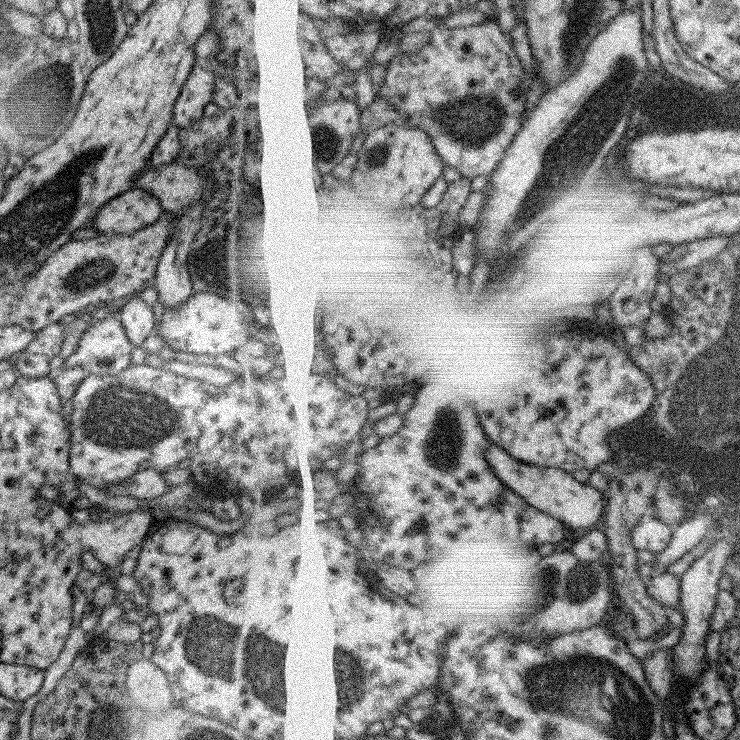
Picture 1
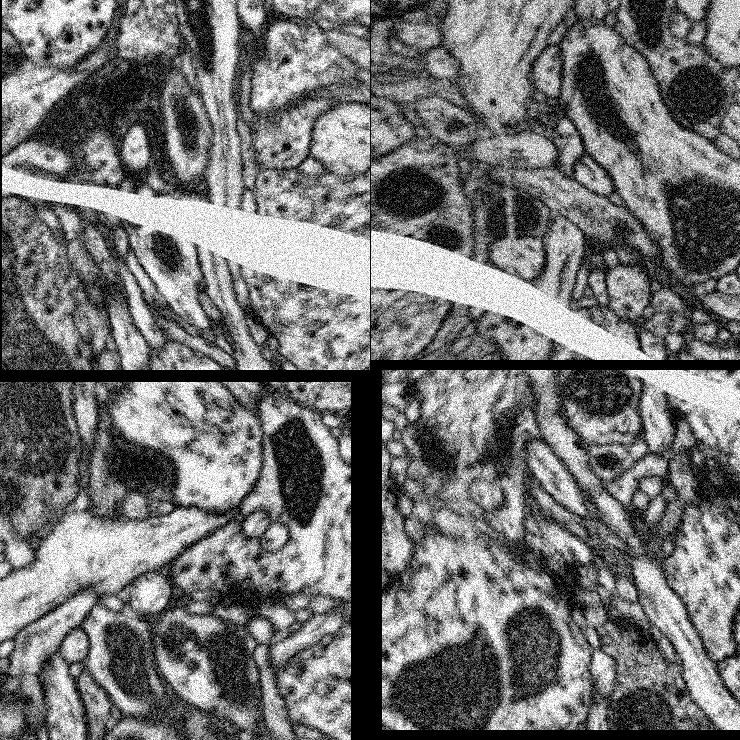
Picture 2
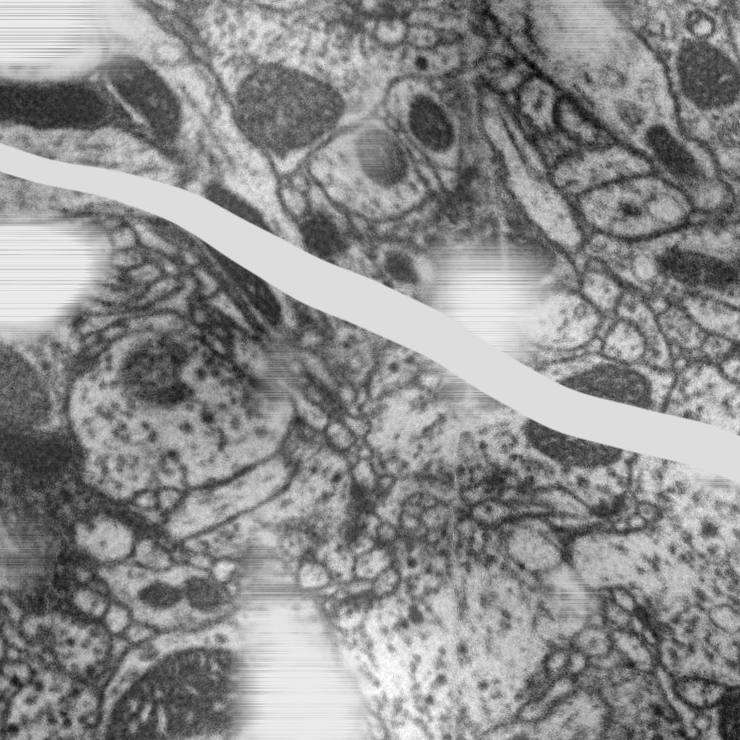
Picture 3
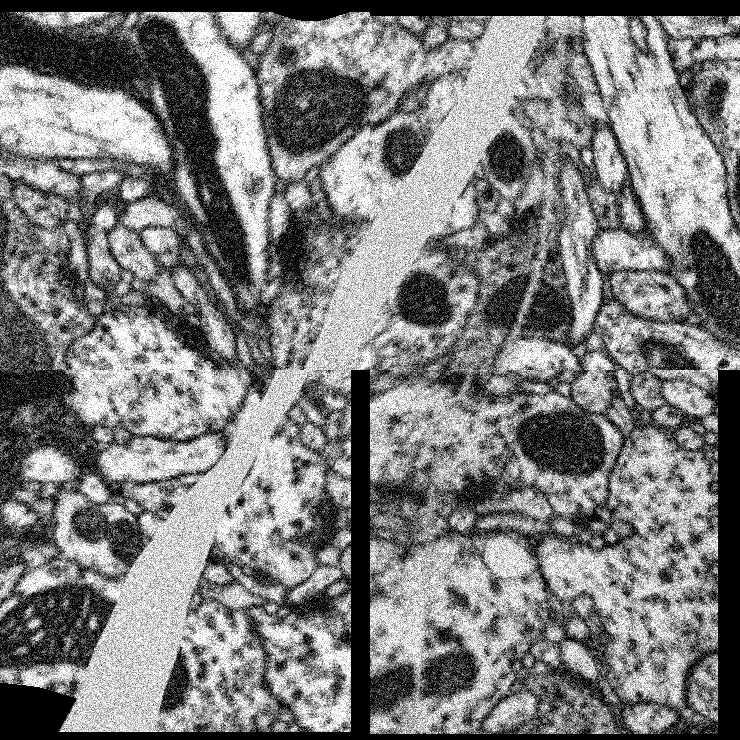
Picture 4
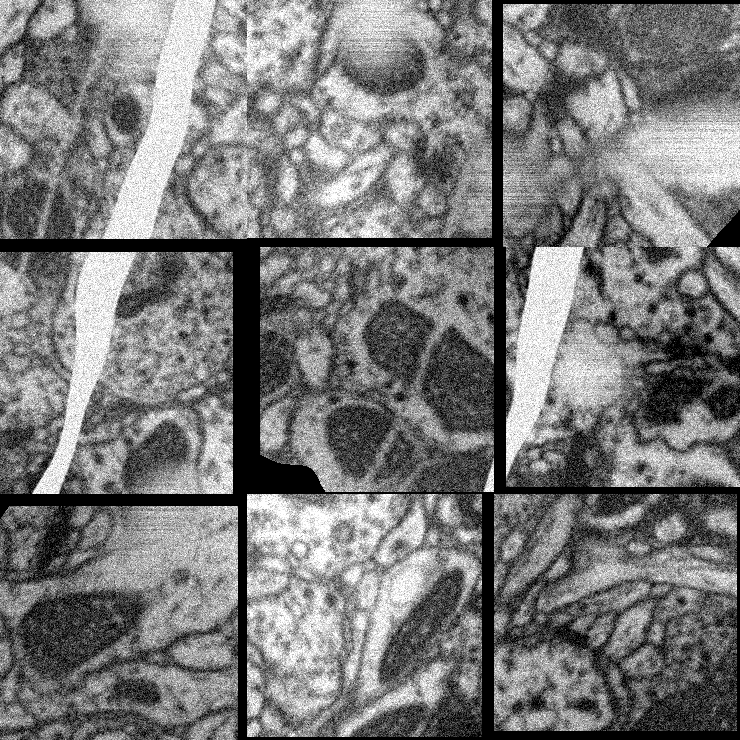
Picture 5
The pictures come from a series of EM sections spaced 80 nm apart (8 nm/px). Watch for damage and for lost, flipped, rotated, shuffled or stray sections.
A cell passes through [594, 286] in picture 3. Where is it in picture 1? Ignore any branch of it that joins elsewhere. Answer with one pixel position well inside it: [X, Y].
[138, 322]

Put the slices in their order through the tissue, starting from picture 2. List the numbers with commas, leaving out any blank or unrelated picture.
2, 5, 1, 4, 3

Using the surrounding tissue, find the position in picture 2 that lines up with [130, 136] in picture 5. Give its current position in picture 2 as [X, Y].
[445, 135]

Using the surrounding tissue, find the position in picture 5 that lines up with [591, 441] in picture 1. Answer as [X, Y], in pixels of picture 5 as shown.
[550, 12]

